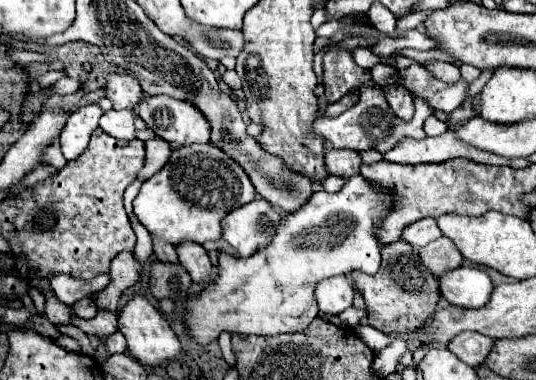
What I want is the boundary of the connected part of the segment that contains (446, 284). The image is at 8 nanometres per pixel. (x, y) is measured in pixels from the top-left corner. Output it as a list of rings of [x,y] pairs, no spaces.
[[[463,266],[455,268],[453,272],[445,272],[445,276],[439,280],[439,288],[449,304],[469,310],[483,308],[493,292],[489,276],[475,266]]]

